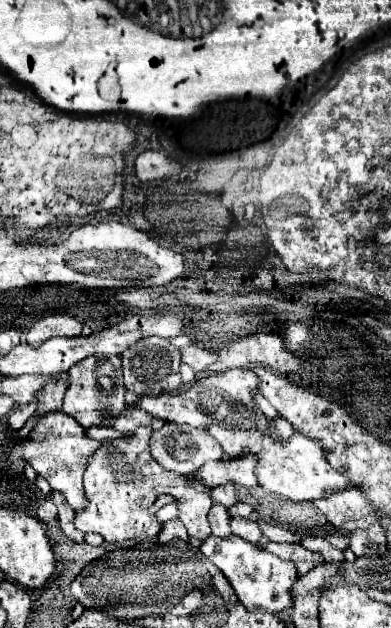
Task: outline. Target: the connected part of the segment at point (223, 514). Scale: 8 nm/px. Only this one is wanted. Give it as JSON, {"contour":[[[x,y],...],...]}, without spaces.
{"contour":[[[214,504],[210,510],[210,526],[212,526],[212,534],[220,536],[220,538],[228,538],[232,534],[230,530],[230,514],[226,508],[222,508],[220,504]]]}

